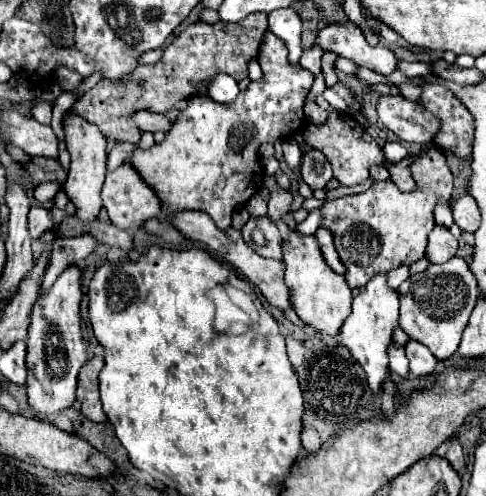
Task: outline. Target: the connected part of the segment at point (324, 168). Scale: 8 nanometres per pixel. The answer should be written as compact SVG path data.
M310 149L304 153L302 161L302 179L312 189L322 189L332 179L332 167L318 149Z

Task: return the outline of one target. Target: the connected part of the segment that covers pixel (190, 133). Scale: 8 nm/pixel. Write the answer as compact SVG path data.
M268 31L258 55L258 63L264 71L260 81L250 81L248 91L240 93L230 105L216 103L208 95L194 95L160 145L152 145L146 151L140 147L134 149L128 163L134 165L144 183L162 199L164 217L182 209L204 211L214 219L220 231L226 231L234 209L244 207L250 197L262 189L264 171L258 147L292 137L306 127L302 107L314 75L300 65L290 65L286 55L288 49L284 41Z

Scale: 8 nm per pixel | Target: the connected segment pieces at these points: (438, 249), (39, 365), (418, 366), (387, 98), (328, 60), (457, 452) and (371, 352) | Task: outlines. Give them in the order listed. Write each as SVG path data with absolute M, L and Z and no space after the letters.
M436 224L429 235L426 259L432 265L446 263L456 255L456 249L458 249L458 239L454 239L447 228Z
M68 267L52 285L52 289L34 303L32 323L28 329L28 405L42 413L54 415L72 407L76 401L78 371L88 361L80 329L80 269Z
M410 339L406 345L406 357L410 359L410 375L412 377L426 377L432 375L436 369L436 357L418 341Z
M380 95L376 103L380 121L394 131L402 141L428 145L438 133L438 119L422 105L406 101L402 95Z
M326 51L324 57L322 57L322 75L324 75L324 81L326 81L326 87L334 87L338 83L338 77L336 77L336 71L334 71L334 61L338 59L336 53L330 53Z
M452 441L450 445L450 451L446 453L446 459L450 461L450 465L454 467L454 471L458 475L462 475L466 471L466 463L464 463L464 453L462 453L462 447L458 441Z
M380 273L368 281L368 285L360 291L358 297L354 297L352 313L344 321L338 343L348 347L352 357L362 365L366 371L368 387L372 389L372 395L378 395L382 391L384 381L390 377L388 369L388 345L392 343L392 331L398 327L398 293L394 289L388 289L386 275Z

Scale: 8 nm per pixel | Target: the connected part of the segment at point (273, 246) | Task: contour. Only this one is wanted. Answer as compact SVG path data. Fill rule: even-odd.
M252 217L246 223L256 223L256 225L242 227L244 241L262 257L282 259L282 237L278 227L272 221L260 217Z

